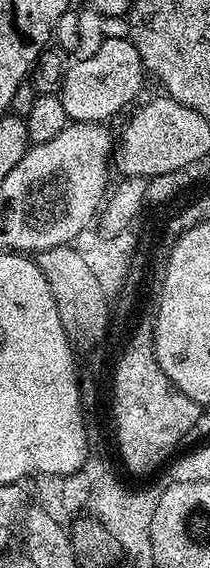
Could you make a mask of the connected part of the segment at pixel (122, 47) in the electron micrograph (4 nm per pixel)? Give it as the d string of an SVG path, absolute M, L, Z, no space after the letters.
M106 35L99 50L83 61L73 60L65 69L65 77L61 83L59 93L63 102L63 110L67 110L70 121L80 122L82 124L96 124L98 122L109 122L116 112L121 112L137 95L141 92L141 87L147 81L145 63L139 58L139 50L124 35L111 36Z

